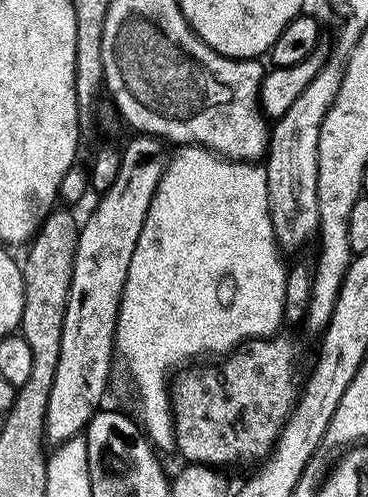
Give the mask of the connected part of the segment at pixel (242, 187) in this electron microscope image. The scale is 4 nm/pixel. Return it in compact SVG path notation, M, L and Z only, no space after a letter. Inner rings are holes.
M184 146L177 156L168 161L162 178L158 182L158 190L150 202L150 210L146 214L146 222L142 226L142 234L138 238L138 246L134 250L134 258L130 258L130 270L126 274L126 286L120 299L120 313L116 319L115 351L124 355L124 364L132 375L132 384L140 395L140 416L142 427L148 438L157 449L171 449L174 444L172 435L172 401L170 399L170 373L180 370L189 363L191 356L216 356L237 349L241 344L257 338L271 338L281 331L284 321L284 287L288 281L288 268L284 264L285 257L276 242L274 226L268 209L268 187L263 167L256 162L230 160L221 158L214 152L199 146Z

